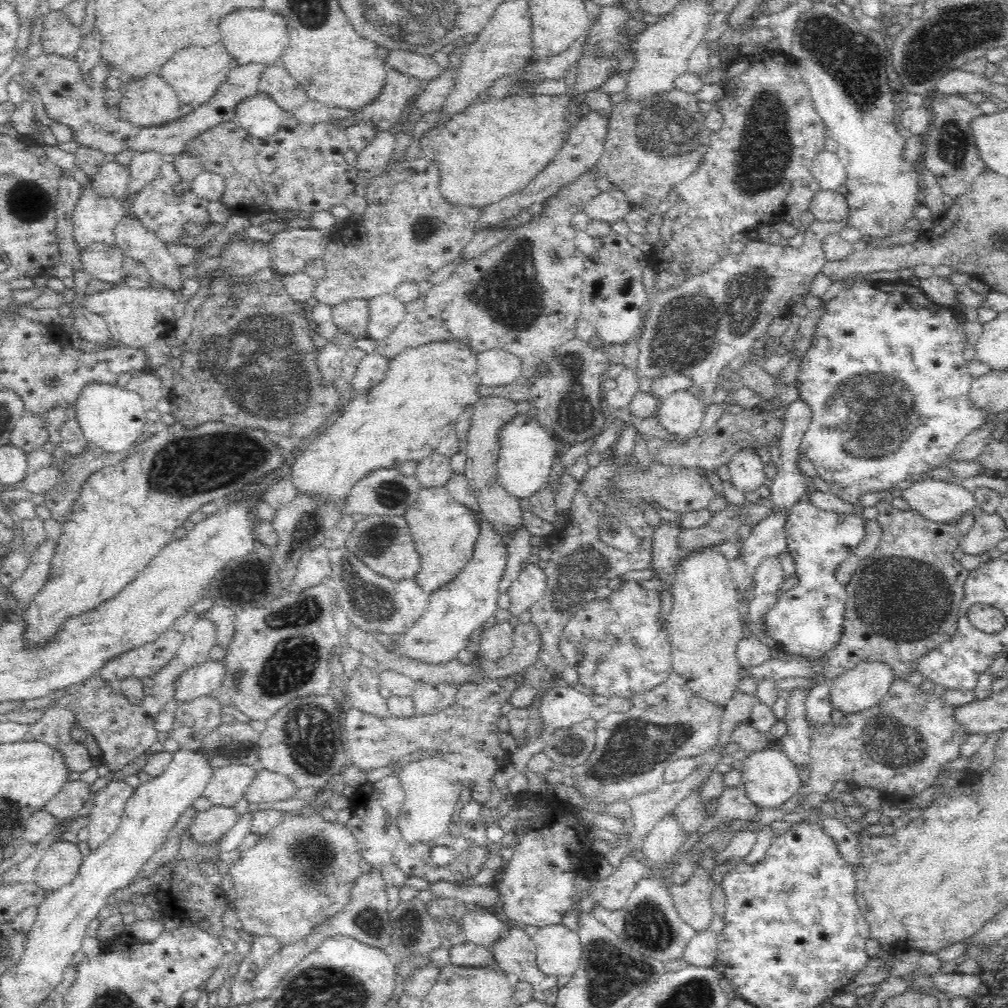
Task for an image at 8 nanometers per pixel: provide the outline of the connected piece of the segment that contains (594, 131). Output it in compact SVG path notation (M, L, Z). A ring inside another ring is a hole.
M591 110L588 114L581 115L571 128L570 136L568 136L560 152L548 163L548 166L530 182L525 190L485 206L482 220L477 225L478 228L496 226L505 219L520 214L524 208L530 208L532 204L546 203L548 198L554 197L561 189L578 180L586 170L595 168L604 150L608 126L610 126L609 116L604 115L602 111Z

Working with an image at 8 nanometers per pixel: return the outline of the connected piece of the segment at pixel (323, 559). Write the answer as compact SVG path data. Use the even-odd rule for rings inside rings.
M326 548L311 550L300 561L298 576L294 578L294 588L303 590L322 584L330 576L329 552Z

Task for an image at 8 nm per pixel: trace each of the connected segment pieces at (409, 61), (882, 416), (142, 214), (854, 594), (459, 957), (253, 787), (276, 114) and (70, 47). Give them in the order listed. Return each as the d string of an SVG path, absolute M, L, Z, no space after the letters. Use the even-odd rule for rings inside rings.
M404 51L390 52L385 62L402 74L413 76L418 80L426 80L426 82L436 80L443 70L432 56Z
M858 281L848 288L840 291L836 297L823 303L823 313L815 326L814 336L810 348L806 351L800 362L798 374L799 398L810 407L811 424L806 431L802 445L803 453L813 463L818 477L830 487L830 493L834 493L844 500L859 504L860 498L866 493L890 490L893 485L904 480L917 478L923 473L936 468L946 466L950 454L966 439L968 434L980 429L988 422L988 415L984 411L976 409L970 401L971 383L973 377L969 374L967 361L964 359L964 350L970 347L966 336L966 324L968 317L956 316L956 311L949 305L935 303L926 296L920 287L914 287L909 282L876 282Z
M163 162L157 178L144 186L140 194L126 205L129 215L144 223L146 228L154 231L156 236L166 243L181 242L180 240L187 236L183 226L188 222L203 224L203 226L208 226L210 222L210 213L207 210L209 201L205 198L200 199L191 189L176 193L173 186L178 184L180 184L180 176L174 164Z
M880 499L876 506L878 516L875 522L882 528L881 539L876 550L868 558L859 562L846 585L848 595L846 620L840 645L830 654L824 654L828 657L826 662L818 662L818 660L808 662L796 654L779 653L760 666L750 666L750 668L742 666L742 680L751 678L758 684L766 676L774 678L775 681L782 678L812 679L814 672L822 672L832 681L834 677L855 668L862 662L889 663L897 678L905 679L914 672L914 662L917 658L954 638L957 633L960 606L964 598L965 580L969 575L969 570L962 567L960 561L954 558L954 550L959 546L960 540L968 534L968 530L975 522L975 517L969 512L958 521L938 523L927 520L916 513L916 510L909 509L902 512L894 508L888 499Z
M466 942L466 944L449 946L449 954L452 965L500 970L500 965L498 965L491 948Z
M258 768L256 778L244 792L244 798L248 802L262 804L262 802L278 802L278 800L290 800L296 796L300 787L292 781L290 776L278 772L268 772Z
M260 91L239 102L235 113L238 125L256 138L276 134L289 114L272 97Z
M61 9L51 10L42 17L43 26L40 42L46 54L55 54L62 58L75 58L83 42L80 29L63 17Z

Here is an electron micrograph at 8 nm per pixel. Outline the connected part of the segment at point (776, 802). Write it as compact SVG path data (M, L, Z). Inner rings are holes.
M766 749L750 754L743 761L742 784L746 796L758 807L778 810L803 787L799 770L782 750Z

